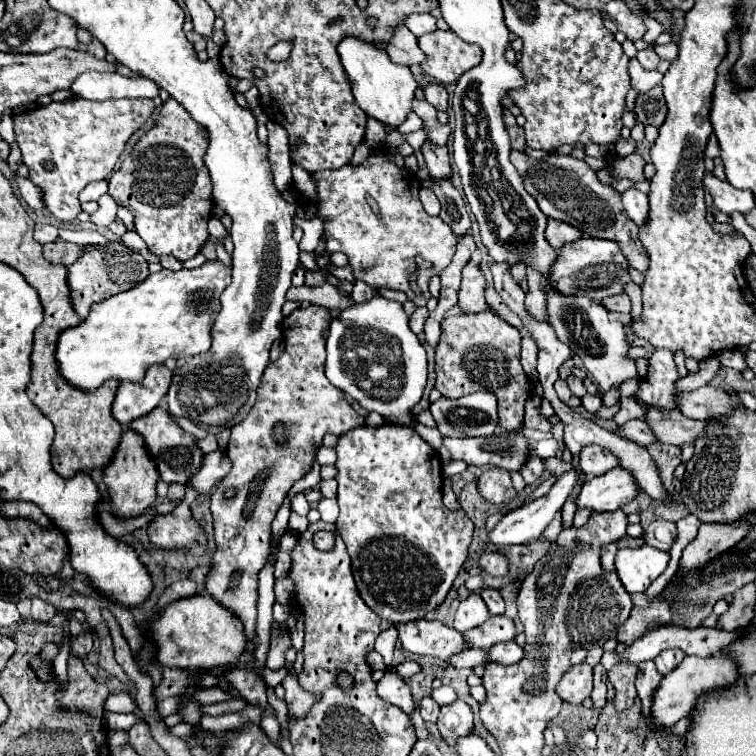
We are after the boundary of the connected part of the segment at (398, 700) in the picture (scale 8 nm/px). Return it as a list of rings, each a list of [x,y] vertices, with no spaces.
[[[395,671],[385,673],[385,677],[377,683],[377,695],[385,701],[389,701],[391,705],[397,705],[399,709],[403,709],[405,713],[413,713],[415,703],[411,697],[411,689],[409,685],[403,681],[403,677],[399,677]]]

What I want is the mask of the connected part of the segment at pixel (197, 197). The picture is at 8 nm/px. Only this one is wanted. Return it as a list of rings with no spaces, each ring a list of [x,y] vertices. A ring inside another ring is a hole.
[[[175,99],[165,101],[155,121],[155,127],[139,139],[133,151],[125,157],[119,171],[115,171],[109,179],[109,195],[119,203],[125,205],[135,217],[135,231],[147,243],[149,251],[155,255],[173,255],[179,261],[187,261],[195,257],[203,243],[209,239],[207,221],[213,215],[213,181],[209,169],[203,163],[207,151],[207,135],[205,129],[193,121],[193,117],[177,103]]]

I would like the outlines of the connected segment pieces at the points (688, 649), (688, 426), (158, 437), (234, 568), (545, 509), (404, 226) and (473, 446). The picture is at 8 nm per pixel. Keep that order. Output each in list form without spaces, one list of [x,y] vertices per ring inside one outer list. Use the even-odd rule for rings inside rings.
[[[657,627],[649,633],[645,633],[641,639],[637,639],[635,643],[631,643],[629,647],[625,647],[623,655],[619,655],[617,651],[605,651],[603,657],[601,657],[601,665],[605,667],[605,671],[609,671],[613,665],[617,665],[619,661],[623,663],[639,663],[639,661],[649,661],[649,659],[655,659],[661,651],[665,649],[681,649],[685,651],[687,655],[695,655],[695,657],[711,657],[719,651],[723,651],[733,639],[735,639],[737,631],[729,633],[729,631],[721,631],[721,629],[709,629],[709,627],[695,627],[695,629],[689,629],[689,627]]]
[[[647,407],[645,419],[649,421],[657,439],[669,445],[695,443],[697,439],[705,437],[705,429],[709,425],[707,421],[689,419],[681,411],[665,411],[657,407]]]
[[[155,407],[149,415],[135,419],[131,425],[127,425],[131,431],[143,435],[145,439],[145,447],[151,455],[151,459],[155,461],[157,469],[159,469],[159,477],[165,483],[187,483],[191,479],[191,475],[195,475],[201,467],[203,461],[203,453],[195,443],[195,437],[185,433],[171,417],[165,409]]]
[[[309,305],[305,309],[295,309],[291,315],[283,319],[283,335],[285,335],[285,351],[277,361],[271,361],[261,377],[261,385],[257,389],[257,401],[249,415],[235,427],[231,427],[231,437],[227,445],[227,457],[233,467],[229,475],[217,483],[217,489],[211,495],[211,513],[215,519],[215,543],[217,549],[213,553],[213,565],[207,573],[205,589],[207,593],[225,609],[233,611],[237,619],[243,621],[245,635],[249,641],[255,637],[255,621],[257,621],[257,575],[261,567],[267,563],[271,553],[271,521],[277,515],[279,507],[291,485],[305,477],[313,467],[315,449],[321,445],[325,433],[343,435],[355,427],[365,425],[365,419],[345,401],[341,389],[333,387],[325,377],[325,339],[323,331],[331,325],[331,309]],[[227,487],[235,487],[237,495],[233,499],[225,499],[223,491]]]
[[[569,469],[569,471],[565,471],[563,475],[559,475],[559,477],[557,477],[555,485],[551,487],[551,491],[549,491],[547,495],[543,495],[541,499],[531,501],[529,505],[523,505],[523,507],[515,509],[515,511],[507,513],[507,515],[505,515],[505,517],[497,523],[497,527],[489,533],[489,541],[491,541],[491,545],[495,545],[495,547],[499,547],[499,549],[501,549],[501,547],[521,545],[521,543],[527,543],[527,541],[531,541],[531,539],[541,537],[543,529],[551,523],[551,519],[555,517],[555,513],[563,507],[563,503],[565,503],[565,501],[567,501],[567,497],[571,495],[573,487],[579,483],[579,479],[581,479],[581,473],[579,473],[579,471],[575,471],[575,469]]]
[[[373,149],[367,161],[359,167],[345,165],[337,171],[315,173],[319,201],[299,195],[301,203],[313,203],[317,215],[325,219],[325,235],[329,253],[341,251],[349,257],[355,279],[363,279],[371,287],[387,287],[403,291],[417,307],[427,305],[431,299],[429,279],[441,275],[455,255],[455,235],[441,217],[425,213],[419,201],[419,179],[407,179],[405,171],[391,163],[385,149]],[[339,181],[339,187],[337,187]],[[417,257],[431,261],[429,267],[419,267]],[[409,277],[417,277],[423,297],[415,297]]]
[[[497,429],[489,437],[477,439],[443,439],[443,445],[451,453],[453,459],[461,459],[467,465],[489,465],[499,469],[515,469],[519,471],[527,459],[527,441],[523,433],[507,433],[505,429]]]

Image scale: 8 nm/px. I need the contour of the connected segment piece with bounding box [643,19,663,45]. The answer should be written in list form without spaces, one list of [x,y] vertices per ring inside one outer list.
[[[645,19],[645,25],[647,25],[647,33],[645,33],[643,39],[651,45],[657,39],[657,35],[663,31],[663,27],[657,21],[653,21],[653,19]]]

